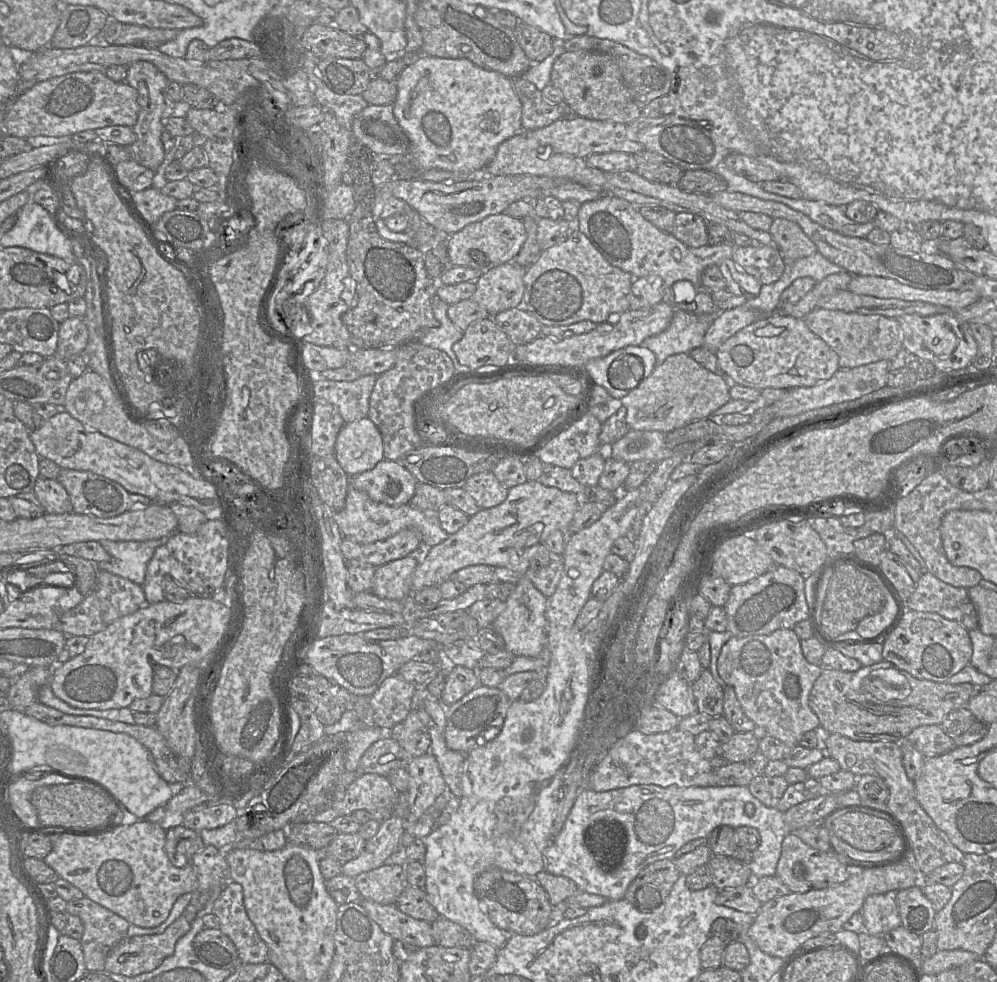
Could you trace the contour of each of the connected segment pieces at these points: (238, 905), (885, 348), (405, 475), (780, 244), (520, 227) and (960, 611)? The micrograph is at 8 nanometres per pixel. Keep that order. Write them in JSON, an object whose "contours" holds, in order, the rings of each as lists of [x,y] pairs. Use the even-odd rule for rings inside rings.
{"contours":[[[[227,883],[214,903],[212,914],[219,920],[218,929],[233,942],[241,964],[268,961],[268,947],[247,915],[240,884]]],[[[815,308],[804,321],[838,354],[840,368],[855,368],[879,360],[891,361],[903,347],[903,332],[895,318]]],[[[383,459],[373,469],[351,478],[349,477],[349,485],[352,488],[365,492],[374,502],[384,503],[389,506],[399,506],[409,504],[415,494],[418,482],[398,461]]],[[[775,218],[770,234],[774,246],[786,262],[792,262],[817,252],[816,245],[795,222],[785,218]]],[[[505,212],[488,216],[482,221],[467,225],[448,237],[447,251],[450,265],[480,269],[481,266],[471,257],[472,250],[479,250],[484,253],[485,260],[488,262],[487,269],[481,269],[482,273],[485,273],[496,266],[515,261],[526,238],[527,234],[523,219],[511,217]]],[[[924,572],[906,604],[917,612],[937,613],[960,623],[967,631],[978,628],[978,616],[966,588],[951,586]]]]}

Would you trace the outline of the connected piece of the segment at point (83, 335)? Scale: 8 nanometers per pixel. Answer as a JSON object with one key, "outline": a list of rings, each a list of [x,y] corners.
{"outline":[[[70,316],[60,323],[54,356],[59,359],[81,354],[88,342],[88,329],[83,317]]]}

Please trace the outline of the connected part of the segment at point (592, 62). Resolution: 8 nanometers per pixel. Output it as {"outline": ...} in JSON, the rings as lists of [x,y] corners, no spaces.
{"outline":[[[587,51],[563,52],[554,62],[551,84],[560,89],[575,114],[594,120],[630,124],[642,114],[625,85],[617,64],[608,55]]]}

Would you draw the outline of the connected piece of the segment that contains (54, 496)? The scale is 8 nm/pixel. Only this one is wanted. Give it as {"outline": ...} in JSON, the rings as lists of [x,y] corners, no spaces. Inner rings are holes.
{"outline":[[[39,476],[33,488],[40,506],[48,514],[64,514],[73,512],[69,495],[57,479]]]}

